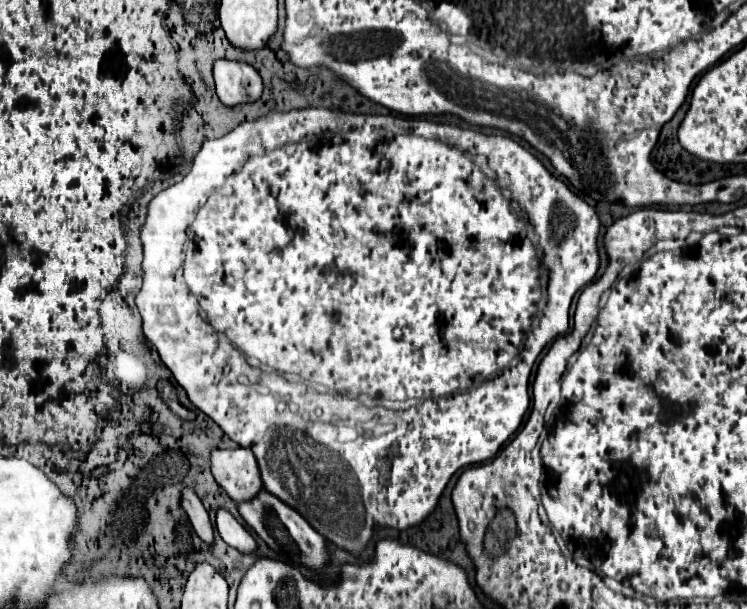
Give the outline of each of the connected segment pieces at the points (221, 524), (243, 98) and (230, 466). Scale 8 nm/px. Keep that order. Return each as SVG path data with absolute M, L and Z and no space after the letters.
M218 510L216 512L216 528L222 536L222 540L226 544L230 544L232 548L244 552L244 554L254 554L258 544L256 540L248 534L248 530L228 512L228 510Z
M216 60L214 64L216 94L224 106L238 106L246 102L256 102L262 96L262 78L244 62Z
M216 450L212 452L212 474L234 502L248 502L264 488L252 450Z

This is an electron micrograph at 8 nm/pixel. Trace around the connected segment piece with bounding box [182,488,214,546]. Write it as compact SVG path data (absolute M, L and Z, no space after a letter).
M186 488L184 496L182 496L182 504L184 504L184 510L186 510L196 534L202 538L202 542L212 546L214 544L214 528L212 528L210 516L208 516L206 508L202 506L200 498L190 488Z

